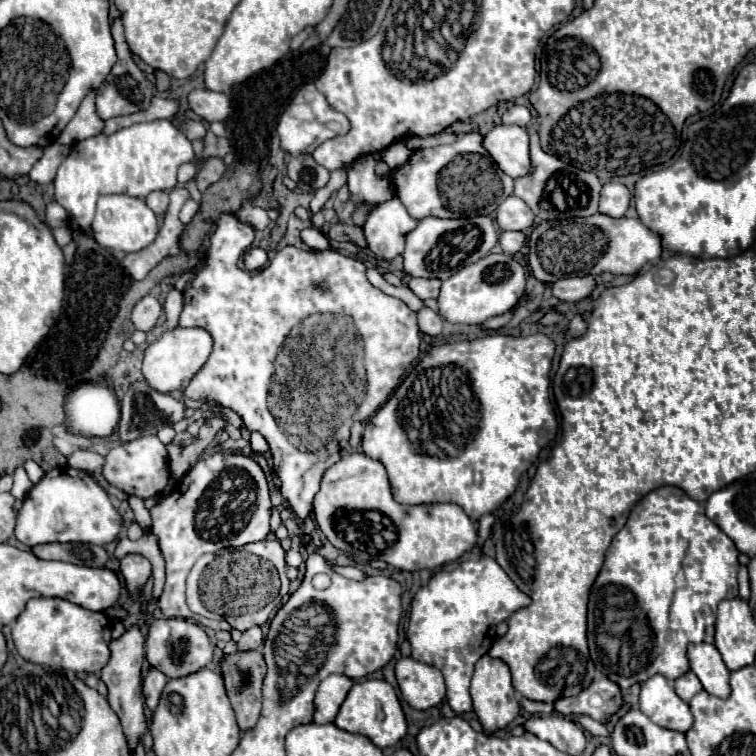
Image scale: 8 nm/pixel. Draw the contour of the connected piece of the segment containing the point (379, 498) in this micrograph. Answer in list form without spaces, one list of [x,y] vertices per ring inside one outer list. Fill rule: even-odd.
[[[344,454],[340,462],[330,466],[322,478],[322,486],[314,498],[314,516],[328,542],[354,558],[358,564],[368,560],[382,560],[398,570],[418,572],[432,570],[446,562],[454,562],[470,552],[476,544],[476,526],[456,504],[422,504],[404,506],[394,502],[384,466],[366,454]]]

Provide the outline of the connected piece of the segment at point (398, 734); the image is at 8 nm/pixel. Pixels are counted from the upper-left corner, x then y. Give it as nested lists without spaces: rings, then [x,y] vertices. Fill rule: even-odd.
[[[374,678],[354,682],[344,704],[340,706],[340,712],[334,724],[346,732],[368,736],[378,748],[388,748],[388,746],[398,744],[406,736],[406,728],[408,728],[396,690],[386,680],[374,680]]]

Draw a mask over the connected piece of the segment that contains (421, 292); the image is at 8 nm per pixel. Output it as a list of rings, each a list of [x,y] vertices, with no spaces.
[[[410,278],[408,288],[420,298],[420,300],[428,300],[428,298],[438,298],[440,292],[440,280],[438,278]]]

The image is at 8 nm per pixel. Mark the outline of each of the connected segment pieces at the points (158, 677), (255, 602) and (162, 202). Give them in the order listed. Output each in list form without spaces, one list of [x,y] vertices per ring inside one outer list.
[[[150,668],[148,674],[146,674],[146,678],[144,678],[144,682],[142,682],[144,700],[146,700],[146,706],[148,706],[152,712],[154,712],[156,706],[158,706],[158,700],[160,700],[160,694],[162,694],[166,682],[168,682],[168,678],[166,678],[160,670],[156,670],[156,668]]]
[[[262,540],[240,548],[224,548],[216,554],[204,554],[188,574],[188,608],[206,618],[224,618],[240,632],[248,630],[250,626],[262,626],[280,606],[278,602],[282,602],[280,598],[284,592],[288,598],[284,568],[284,550],[278,540]]]
[[[156,190],[146,198],[146,204],[150,206],[150,210],[154,210],[154,214],[164,214],[168,208],[168,202],[170,202],[168,192],[162,192],[162,190]]]

